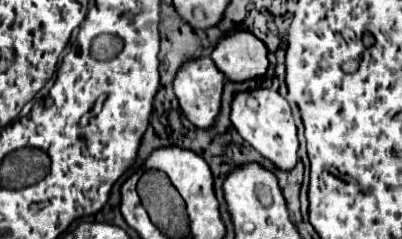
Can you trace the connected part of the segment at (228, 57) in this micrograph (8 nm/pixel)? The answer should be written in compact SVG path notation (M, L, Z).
M232 30L222 36L212 52L212 60L232 82L246 82L264 76L270 66L264 42L242 30Z

